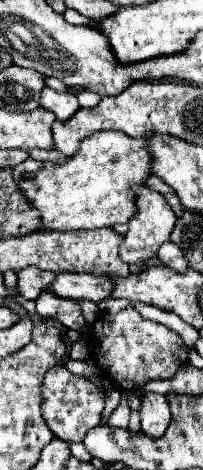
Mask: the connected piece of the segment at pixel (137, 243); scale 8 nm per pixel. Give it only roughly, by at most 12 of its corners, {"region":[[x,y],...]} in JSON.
{"region":[[141,185],[137,215],[119,255],[145,263],[171,241],[175,213],[157,191]]}

